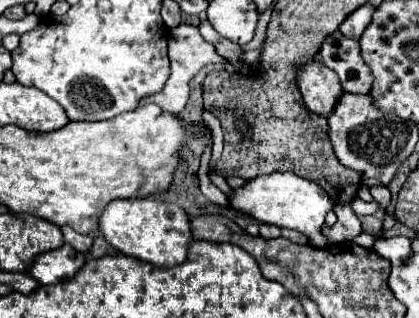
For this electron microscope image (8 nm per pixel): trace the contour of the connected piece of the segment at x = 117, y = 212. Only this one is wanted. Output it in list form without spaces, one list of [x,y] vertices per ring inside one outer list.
[[[158,197],[110,201],[100,215],[98,233],[122,255],[136,257],[158,267],[170,267],[186,261],[186,249],[192,241],[190,217],[186,211],[178,205],[168,205]]]

